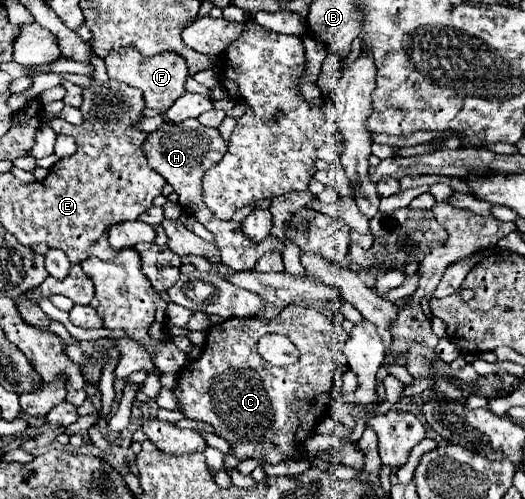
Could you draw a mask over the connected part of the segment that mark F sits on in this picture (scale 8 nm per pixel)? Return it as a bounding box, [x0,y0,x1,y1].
[105,49,189,111]

